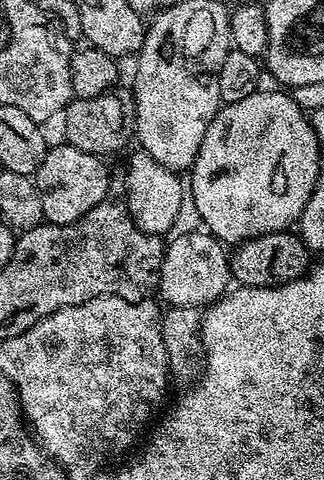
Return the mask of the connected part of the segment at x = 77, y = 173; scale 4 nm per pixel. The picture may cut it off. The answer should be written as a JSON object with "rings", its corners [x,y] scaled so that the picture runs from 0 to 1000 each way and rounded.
{"rings":[[[207,294],[151,304],[130,327],[130,344],[105,367],[111,392],[130,410],[130,444],[139,458],[179,469],[225,465],[253,454],[290,427],[336,413],[333,348],[306,323],[281,323],[253,310],[222,306]]]}

